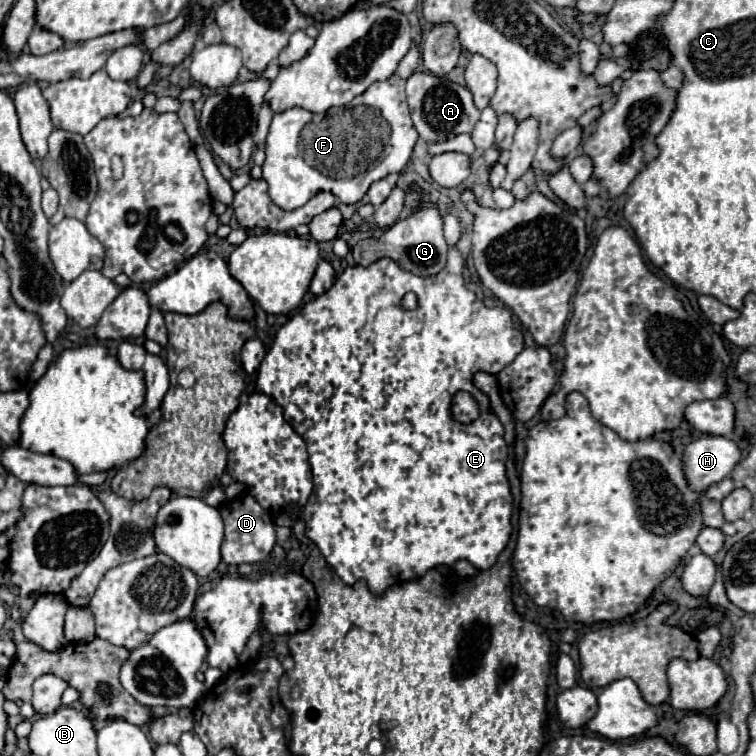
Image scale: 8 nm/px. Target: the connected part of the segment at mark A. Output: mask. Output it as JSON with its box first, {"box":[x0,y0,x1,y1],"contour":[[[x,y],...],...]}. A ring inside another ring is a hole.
{"box":[407,72,481,142],"contour":[[[413,72],[407,78],[407,102],[419,138],[425,142],[445,142],[449,138],[455,138],[457,134],[471,132],[481,114],[475,108],[471,92],[465,86],[459,86],[431,72]]]}

